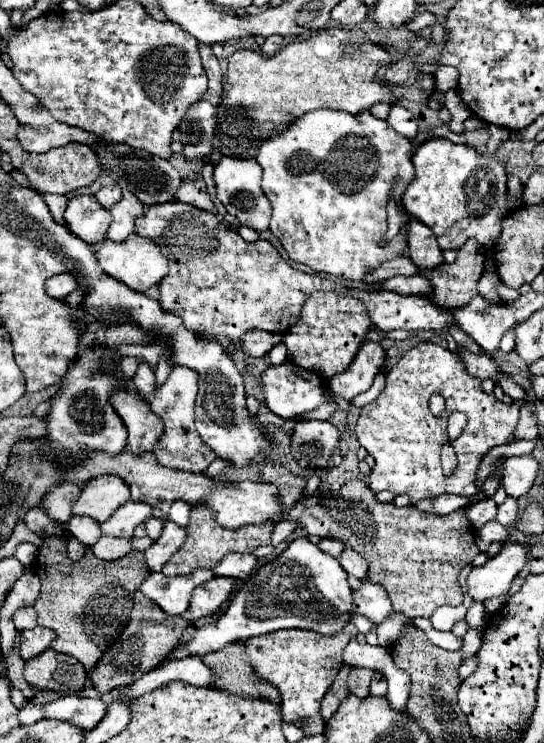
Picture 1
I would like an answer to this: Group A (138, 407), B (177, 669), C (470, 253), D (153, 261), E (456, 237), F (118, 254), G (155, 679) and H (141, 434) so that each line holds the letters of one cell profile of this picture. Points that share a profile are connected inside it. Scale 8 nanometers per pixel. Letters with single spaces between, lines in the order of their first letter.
A H
B G
C
D F
E

